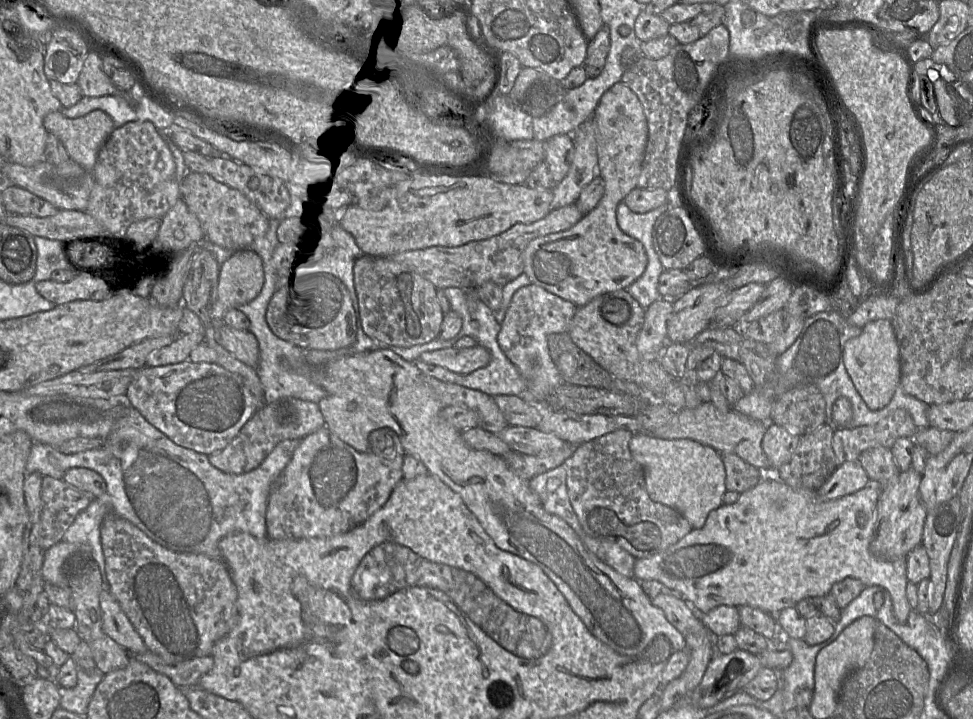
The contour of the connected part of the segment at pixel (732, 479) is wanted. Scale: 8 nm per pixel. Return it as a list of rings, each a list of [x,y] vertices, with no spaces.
[[[720,453],[725,467],[726,489],[742,493],[754,487],[765,475],[733,453]]]

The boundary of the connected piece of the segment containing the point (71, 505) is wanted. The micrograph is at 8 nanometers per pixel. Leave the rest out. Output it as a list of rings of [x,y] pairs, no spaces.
[[[43,476],[41,481],[42,509],[38,522],[38,546],[44,551],[63,540],[75,518],[95,497],[62,479]]]

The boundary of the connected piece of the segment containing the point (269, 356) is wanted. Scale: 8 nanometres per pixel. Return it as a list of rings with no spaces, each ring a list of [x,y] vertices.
[[[269,219],[269,228],[265,235],[255,239],[249,248],[262,258],[264,284],[261,292],[254,300],[241,305],[238,309],[250,320],[250,332],[254,334],[259,345],[259,361],[255,370],[263,387],[265,403],[270,404],[286,398],[296,398],[318,404],[326,396],[326,391],[307,377],[310,367],[305,365],[308,363],[303,360],[303,351],[307,350],[275,336],[266,322],[267,306],[277,287],[278,277],[282,275],[273,267],[272,263],[273,251],[279,244],[276,236],[279,220]]]

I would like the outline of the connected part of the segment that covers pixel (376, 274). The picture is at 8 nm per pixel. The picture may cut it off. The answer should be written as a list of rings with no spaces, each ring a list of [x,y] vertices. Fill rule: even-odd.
[[[363,255],[355,261],[353,273],[361,325],[365,334],[374,342],[408,348],[428,343],[439,336],[444,314],[437,300],[437,288],[415,270],[391,257]]]

